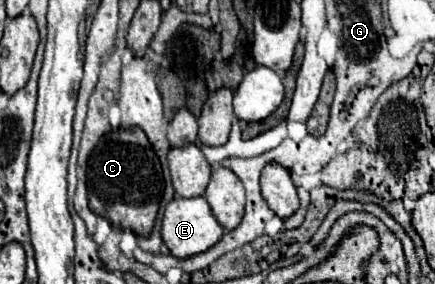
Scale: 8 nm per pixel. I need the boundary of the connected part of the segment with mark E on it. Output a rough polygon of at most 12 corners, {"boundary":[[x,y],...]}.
{"boundary":[[204,196],[174,198],[162,240],[174,258],[210,250],[224,236]]}

